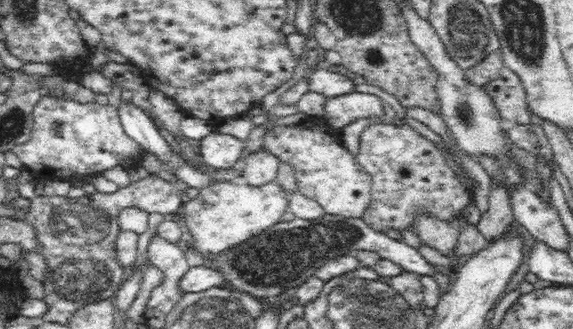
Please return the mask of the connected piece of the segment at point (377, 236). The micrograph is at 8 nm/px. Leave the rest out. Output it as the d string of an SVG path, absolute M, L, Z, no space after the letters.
M324 214L316 220L295 218L289 222L280 221L239 245L226 250L224 254L209 257L208 265L220 269L224 280L228 280L232 288L238 288L240 293L248 292L260 301L277 296L294 297L294 290L308 277L314 276L324 262L358 250L374 252L380 255L381 259L396 263L404 271L431 276L442 294L446 293L452 284L449 275L436 270L434 265L424 260L412 246L402 240L384 236L384 233L374 230L362 218L351 219Z

